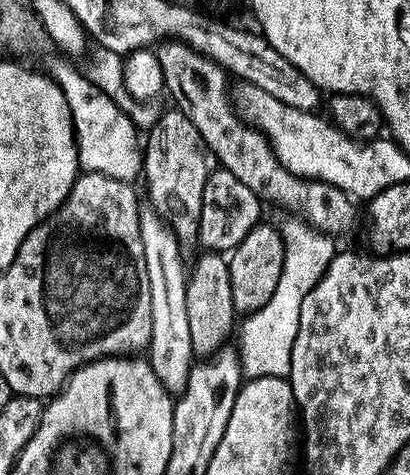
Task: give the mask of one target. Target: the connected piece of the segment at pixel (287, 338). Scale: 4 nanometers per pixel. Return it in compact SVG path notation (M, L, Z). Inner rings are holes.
M288 216L284 223L279 223L278 229L284 241L284 255L282 256L282 276L278 280L278 288L274 288L274 296L258 308L258 312L247 315L239 323L238 336L240 332L240 371L245 379L250 378L287 378L290 372L290 356L294 352L294 336L298 336L298 316L302 316L302 300L310 293L310 288L322 280L326 268L330 268L330 262L338 253L338 246L335 246L333 239L322 231L314 229L309 222L305 222L299 216Z

